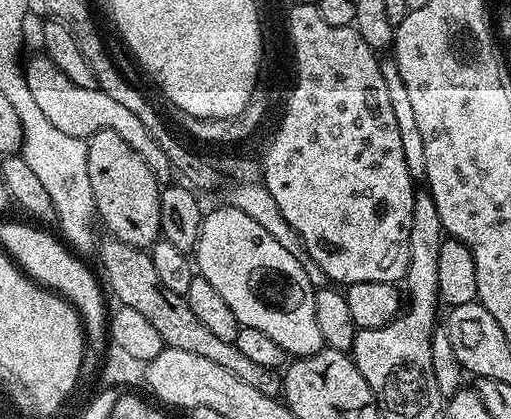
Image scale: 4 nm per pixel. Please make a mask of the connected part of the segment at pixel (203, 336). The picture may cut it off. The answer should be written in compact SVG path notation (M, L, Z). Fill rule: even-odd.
M106 238L107 240L100 239L97 244L97 257L99 256L99 264L103 267L103 276L102 279L105 281L107 279L106 287L109 289L111 287L111 292L113 295L119 299L118 303L122 305L122 307L128 308L129 310L137 310L141 313L149 323L156 328L157 334L161 334L161 338L163 339L164 345L169 348L176 348L177 350L189 350L189 354L198 354L201 358L209 358L209 362L217 362L217 366L223 367L225 370L230 370L232 374L237 374L237 378L241 378L241 382L249 382L249 386L255 387L257 390L261 390L261 394L265 394L266 396L274 396L278 397L283 390L283 382L280 376L280 373L276 371L274 368L266 368L265 366L257 366L257 362L252 362L250 358L241 354L241 350L237 350L237 346L235 343L230 344L229 342L225 342L225 338L217 338L217 334L213 334L210 330L202 324L202 322L197 318L197 314L193 314L193 310L189 306L189 302L187 301L186 296L182 296L181 294L173 294L173 290L165 290L165 286L161 282L161 278L157 278L157 270L153 267L153 262L151 261L151 253L150 251L134 248L133 246L129 246L125 242L121 242L120 240L116 240L114 238Z

